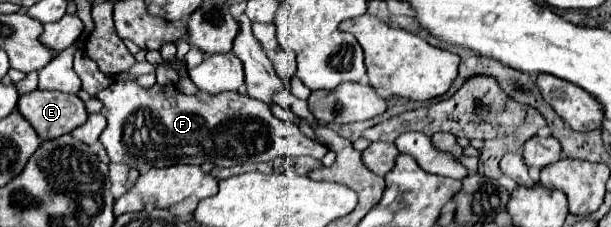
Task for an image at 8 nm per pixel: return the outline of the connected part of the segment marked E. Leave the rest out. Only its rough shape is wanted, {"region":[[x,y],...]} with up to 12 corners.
{"region":[[35,90],[17,108],[41,140],[87,120],[81,98]]}

